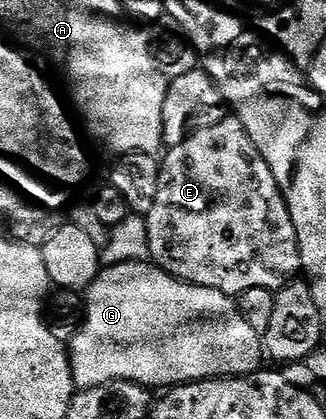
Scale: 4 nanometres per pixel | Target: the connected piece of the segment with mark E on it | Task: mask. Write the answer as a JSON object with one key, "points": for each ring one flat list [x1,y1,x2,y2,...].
{"points":[[228,117,224,121,220,121,220,125,212,125,208,129,200,129,196,133,192,133,187,139,180,141,180,145,169,148,161,156,158,169,156,205,152,205,152,209,145,218,148,229,150,259,163,271,168,272,175,279,182,279,185,283,195,283,197,287,211,287,231,297,237,297,248,289,256,289,257,287,271,289,285,287,286,284,295,282,302,271,302,254,298,244,298,234,296,233,296,225,290,216,286,198,282,196,282,190,268,165,268,161,264,161,260,149,254,144,252,137,246,132,244,125,237,117]]}

